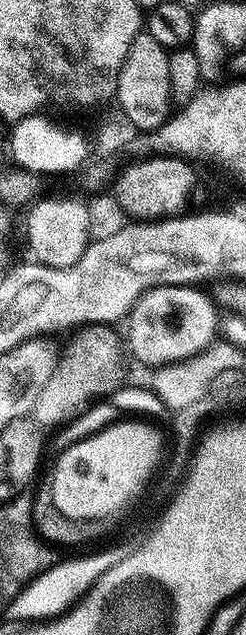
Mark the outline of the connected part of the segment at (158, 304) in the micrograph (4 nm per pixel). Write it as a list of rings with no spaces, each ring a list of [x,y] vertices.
[[[154,286],[146,290],[131,306],[125,319],[125,346],[137,361],[147,368],[180,362],[211,345],[216,337],[215,310],[217,306],[201,289],[189,286]]]

